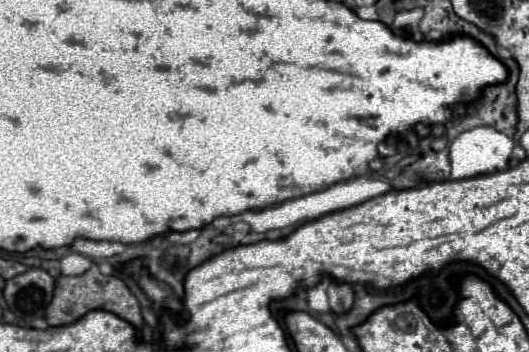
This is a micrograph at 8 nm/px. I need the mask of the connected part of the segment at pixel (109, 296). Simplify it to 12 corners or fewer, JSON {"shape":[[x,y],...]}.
{"shape":[[93,264],[81,276],[59,276],[45,310],[65,326],[89,310],[109,310],[141,336],[137,298],[117,276]]}

